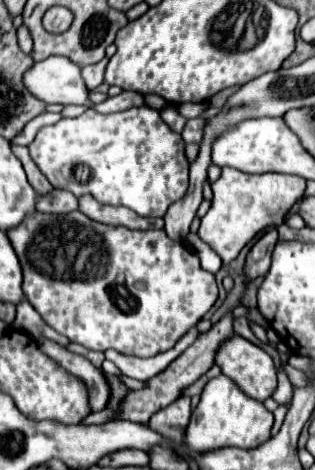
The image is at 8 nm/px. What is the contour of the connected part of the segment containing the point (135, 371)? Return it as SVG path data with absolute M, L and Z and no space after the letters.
M192 327L172 349L168 349L164 353L158 353L154 357L148 357L148 359L134 357L134 355L124 355L124 353L118 353L118 351L106 351L104 355L106 355L108 361L112 361L120 369L120 373L124 377L148 381L150 377L164 371L178 355L182 355L196 341L196 337L198 337L198 329Z

